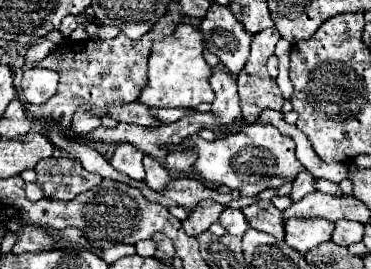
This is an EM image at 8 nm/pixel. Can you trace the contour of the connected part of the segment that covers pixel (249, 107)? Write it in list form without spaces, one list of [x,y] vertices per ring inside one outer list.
[[[266,28],[252,36],[252,50],[246,66],[238,74],[238,92],[242,116],[248,122],[256,122],[264,108],[282,110],[284,96],[274,78],[266,72],[266,60],[274,54],[274,46],[280,34],[276,28]]]

